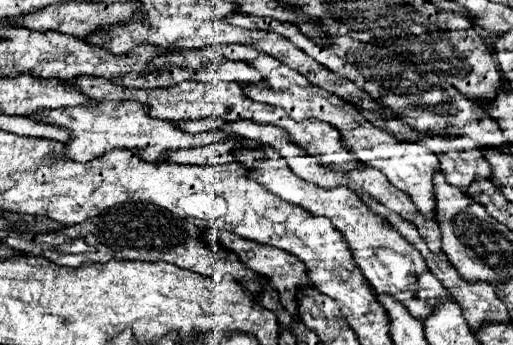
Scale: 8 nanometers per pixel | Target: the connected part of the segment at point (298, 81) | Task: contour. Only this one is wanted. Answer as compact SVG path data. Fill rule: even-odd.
M229 44L229 46L209 46L203 50L187 50L187 52L171 52L163 54L151 60L151 70L163 70L169 66L179 66L179 68L191 68L191 70L201 70L207 64L219 62L219 60L243 60L251 64L253 68L259 70L261 82L259 84L241 84L243 92L247 98L271 106L281 106L293 120L321 120L329 122L333 128L339 130L343 148L356 152L357 160L362 163L379 169L387 180L397 186L401 192L411 196L413 204L425 214L425 218L433 220L435 212L435 196L433 196L433 174L439 168L440 153L449 153L452 149L457 151L470 151L477 148L476 143L469 138L458 138L452 141L445 140L441 137L424 138L417 142L405 142L396 140L395 136L385 130L379 130L375 124L365 120L365 116L349 102L340 98L315 84L311 84L303 74L295 72L293 68L287 68L281 60L273 56L263 56L263 52L255 52L255 48L247 48L245 44ZM391 164L391 166L389 166Z

